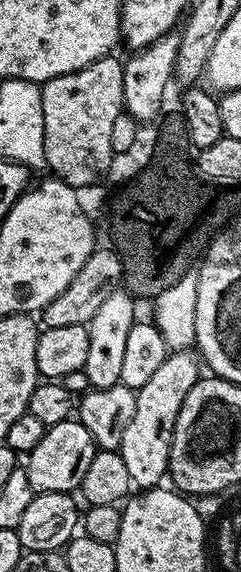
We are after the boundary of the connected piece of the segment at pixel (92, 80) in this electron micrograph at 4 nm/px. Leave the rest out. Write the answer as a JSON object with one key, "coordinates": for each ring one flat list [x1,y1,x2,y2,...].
{"coordinates":[[111,54,100,58,96,62,92,62,88,66,84,66,84,70,76,70,72,74,64,74,60,78,52,78,41,85,42,101,44,102,44,158,46,159,46,168,49,169,57,179,64,181,69,188,75,190,83,190,89,184,94,184,106,171,110,168,110,163,116,160,116,154,112,150,112,126,116,123,116,118,124,110,124,64,120,59,117,60,117,55]]}

